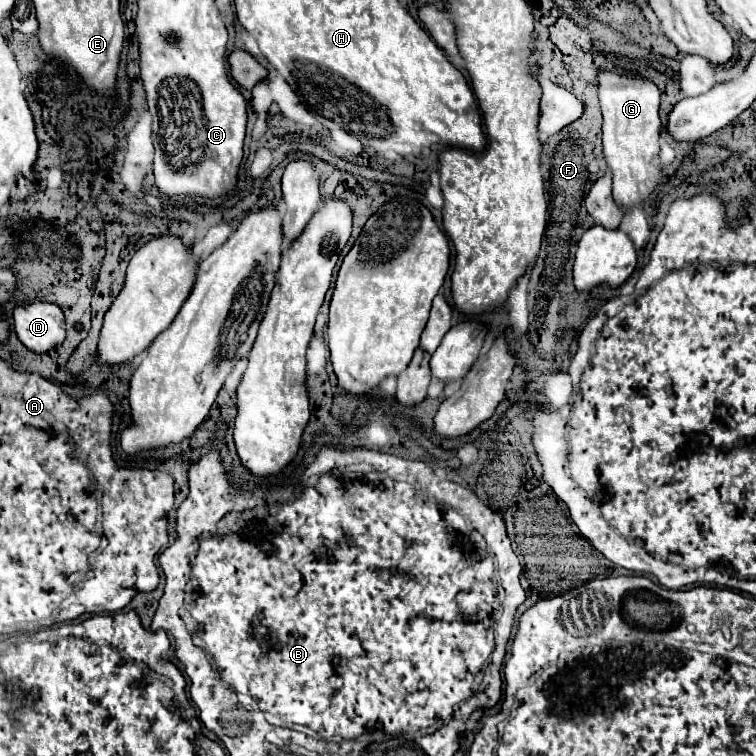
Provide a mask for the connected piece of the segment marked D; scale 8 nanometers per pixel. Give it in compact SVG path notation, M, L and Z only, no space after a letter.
M40 299L26 301L14 309L14 331L32 353L48 353L66 339L66 321L58 305Z

